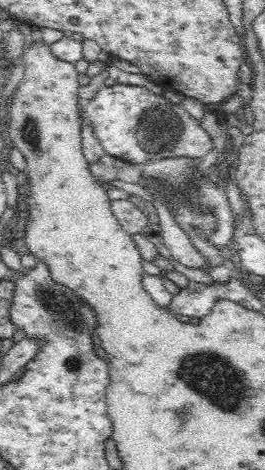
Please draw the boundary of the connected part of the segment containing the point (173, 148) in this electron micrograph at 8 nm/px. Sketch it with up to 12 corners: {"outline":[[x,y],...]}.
{"outline":[[104,86],[81,102],[104,154],[133,164],[212,148],[163,95]]}

